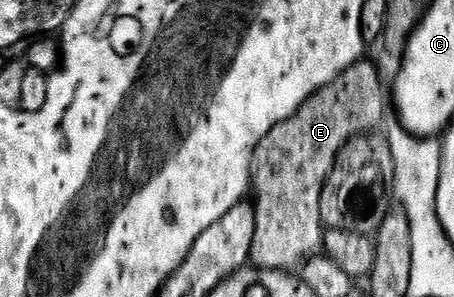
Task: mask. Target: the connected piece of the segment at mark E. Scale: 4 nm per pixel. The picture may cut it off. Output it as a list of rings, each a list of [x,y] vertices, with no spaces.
[[[360,60],[354,66],[346,69],[334,82],[330,82],[326,86],[319,88],[309,100],[302,102],[302,106],[293,116],[286,118],[282,122],[278,122],[278,126],[274,126],[274,130],[270,130],[270,134],[266,134],[266,138],[262,138],[262,142],[256,148],[256,153],[252,156],[252,178],[250,181],[250,196],[254,201],[252,204],[252,209],[254,210],[254,244],[252,246],[251,263],[255,267],[264,268],[267,272],[291,273],[293,270],[299,269],[321,251],[322,241],[326,232],[320,223],[320,199],[322,198],[322,190],[324,189],[326,178],[330,174],[330,170],[334,166],[338,154],[348,145],[349,140],[354,139],[355,136],[367,136],[375,133],[379,129],[376,127],[380,123],[382,123],[381,125],[385,123],[384,96],[386,100],[386,86],[384,88],[380,82],[380,74],[377,68],[370,63],[370,60]]]

